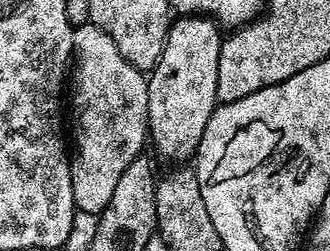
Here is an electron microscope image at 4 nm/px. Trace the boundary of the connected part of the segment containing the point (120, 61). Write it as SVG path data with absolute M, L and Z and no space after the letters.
M93 24L74 27L74 52L72 55L72 86L74 95L70 102L74 105L74 142L72 138L72 157L70 175L72 176L72 196L75 207L83 214L98 216L108 208L120 176L128 164L143 153L142 145L148 142L148 88L147 75L137 70L124 56L108 32Z

